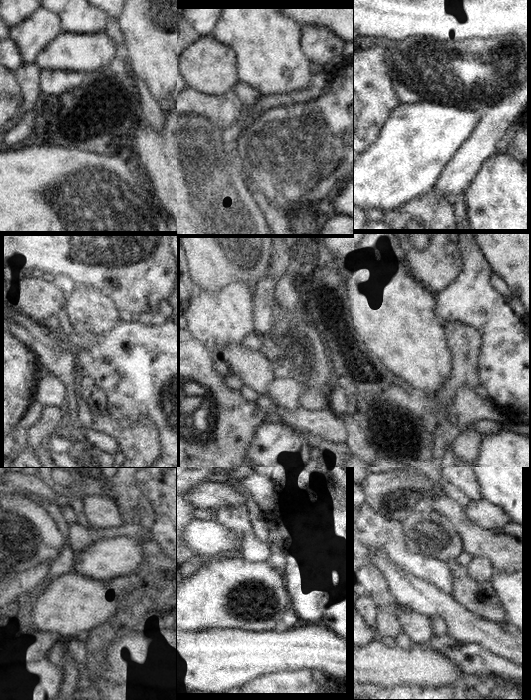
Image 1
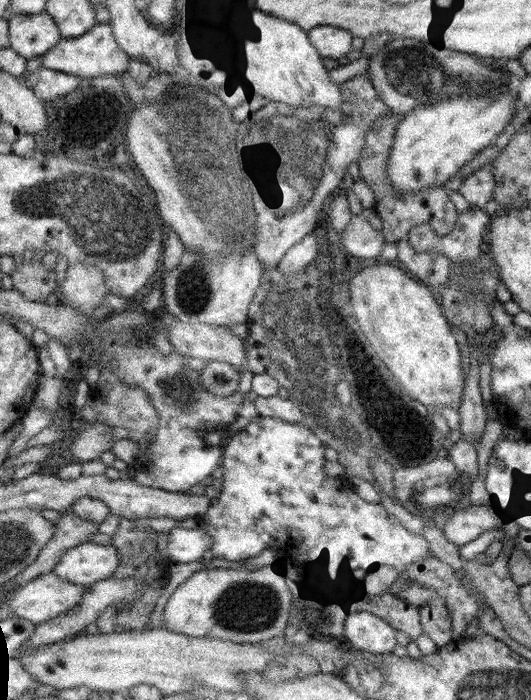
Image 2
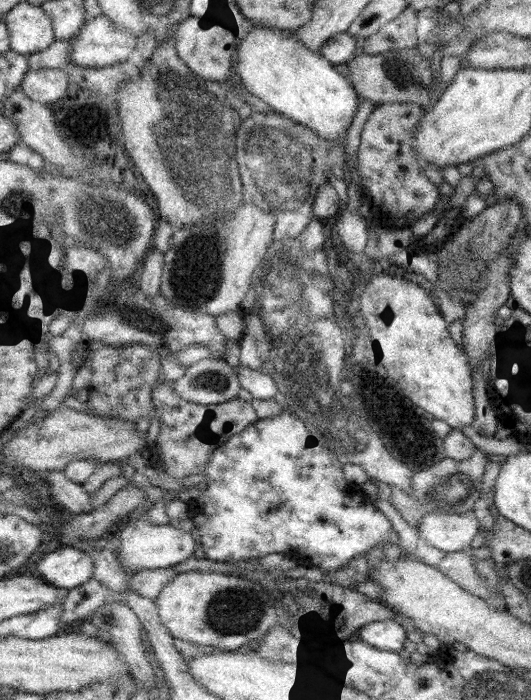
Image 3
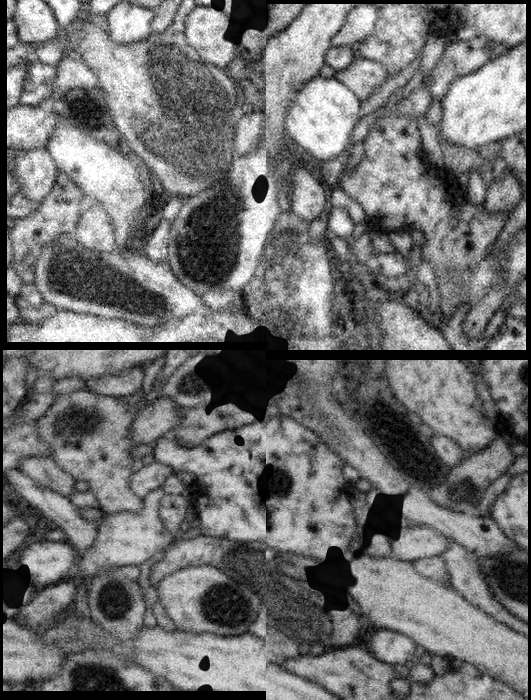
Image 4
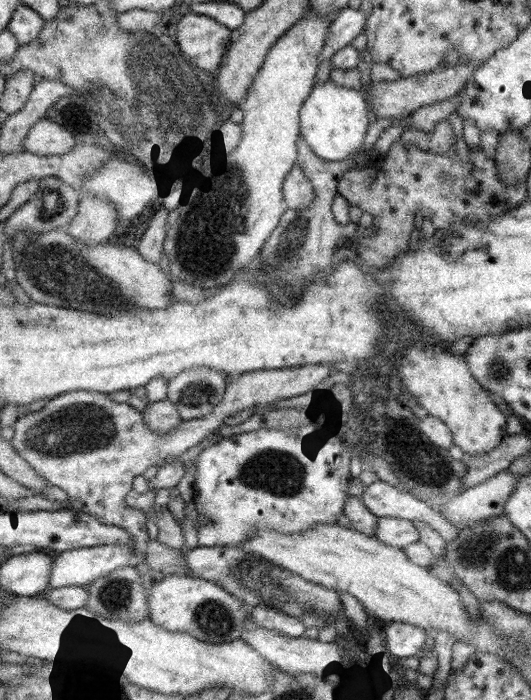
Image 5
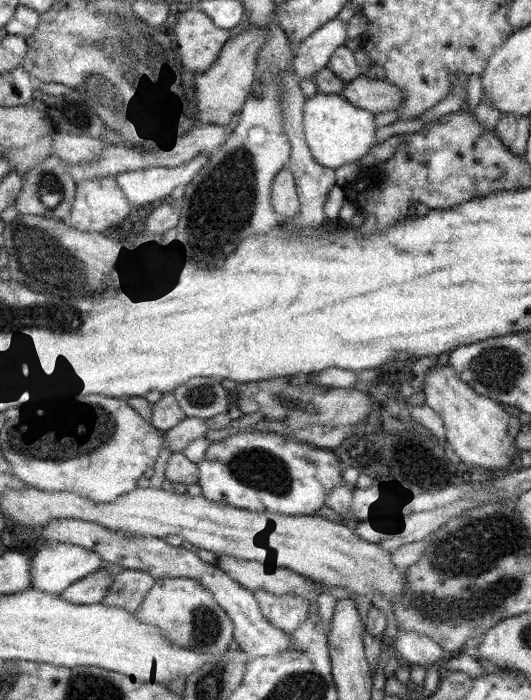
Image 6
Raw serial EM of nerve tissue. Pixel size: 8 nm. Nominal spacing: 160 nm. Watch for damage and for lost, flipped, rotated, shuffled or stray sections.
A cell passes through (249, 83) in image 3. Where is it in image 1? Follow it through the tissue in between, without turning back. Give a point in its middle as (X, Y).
(267, 48)

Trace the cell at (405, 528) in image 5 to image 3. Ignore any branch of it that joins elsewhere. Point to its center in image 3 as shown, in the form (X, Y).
(450, 533)

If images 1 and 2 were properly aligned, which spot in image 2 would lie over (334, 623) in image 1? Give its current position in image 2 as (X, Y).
(342, 630)

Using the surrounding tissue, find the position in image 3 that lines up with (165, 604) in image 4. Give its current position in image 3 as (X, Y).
(162, 613)

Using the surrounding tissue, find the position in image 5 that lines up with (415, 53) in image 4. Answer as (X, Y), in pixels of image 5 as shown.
(421, 50)

